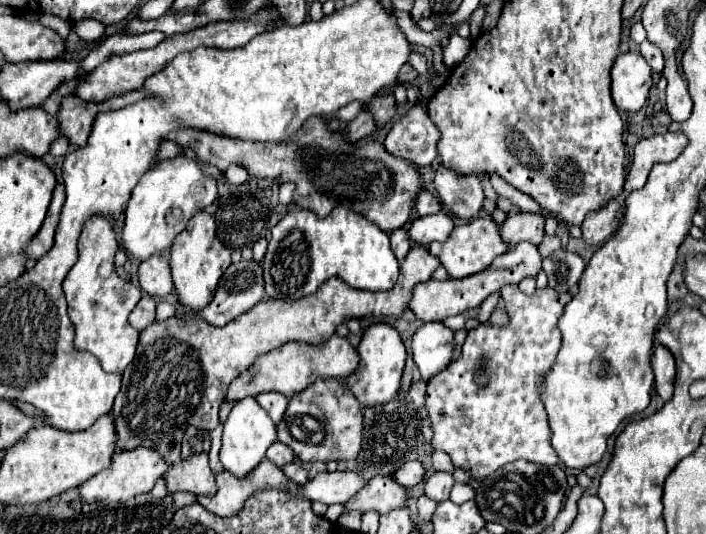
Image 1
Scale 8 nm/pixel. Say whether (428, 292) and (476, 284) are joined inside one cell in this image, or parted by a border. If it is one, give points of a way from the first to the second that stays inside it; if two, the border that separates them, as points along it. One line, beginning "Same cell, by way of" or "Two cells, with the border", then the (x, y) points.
Same cell, by way of (452, 285)

